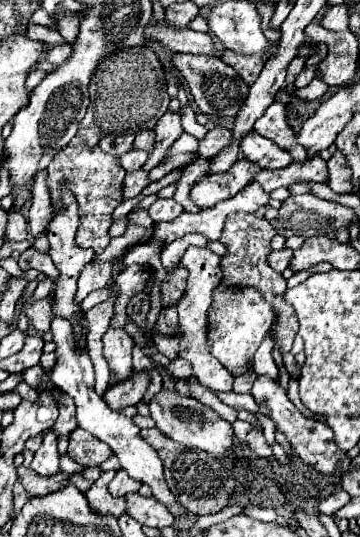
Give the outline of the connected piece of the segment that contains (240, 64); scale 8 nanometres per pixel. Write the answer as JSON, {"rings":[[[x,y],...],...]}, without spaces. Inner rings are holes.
{"rings":[[[225,50],[223,52],[223,62],[227,62],[229,66],[233,66],[239,72],[239,76],[243,76],[243,80],[247,84],[255,82],[255,78],[259,76],[261,68],[267,62],[267,58],[269,58],[267,54],[263,54],[263,56],[259,56],[259,54],[243,56],[243,54],[235,54],[233,50]]]}

